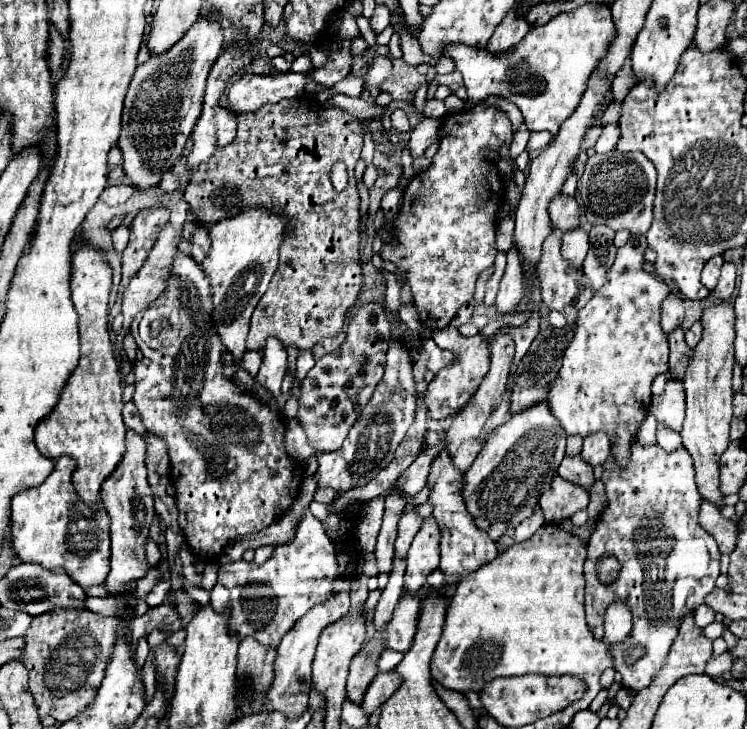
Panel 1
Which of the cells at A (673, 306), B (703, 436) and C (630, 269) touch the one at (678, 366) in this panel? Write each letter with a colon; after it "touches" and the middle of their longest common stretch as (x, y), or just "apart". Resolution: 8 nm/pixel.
A: touches (672, 330)
B: touches (689, 364)
C: touches (668, 355)

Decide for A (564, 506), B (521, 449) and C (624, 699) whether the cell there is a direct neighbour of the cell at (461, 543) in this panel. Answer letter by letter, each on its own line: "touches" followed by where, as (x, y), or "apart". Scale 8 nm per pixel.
A: apart
B: touches (461, 495)
C: apart

